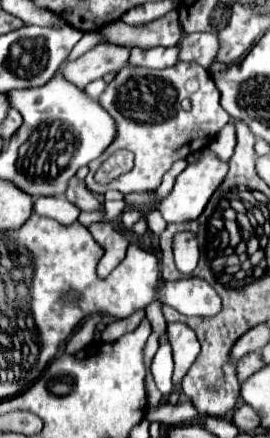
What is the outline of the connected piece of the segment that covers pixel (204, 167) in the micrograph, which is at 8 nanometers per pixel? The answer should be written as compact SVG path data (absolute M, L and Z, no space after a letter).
M203 149L199 161L187 165L187 169L177 177L173 191L159 203L159 211L161 211L163 219L167 223L185 223L185 221L197 219L203 213L203 209L205 209L207 201L211 199L213 191L225 179L227 169L229 169L229 165L225 161L221 161L211 149Z

